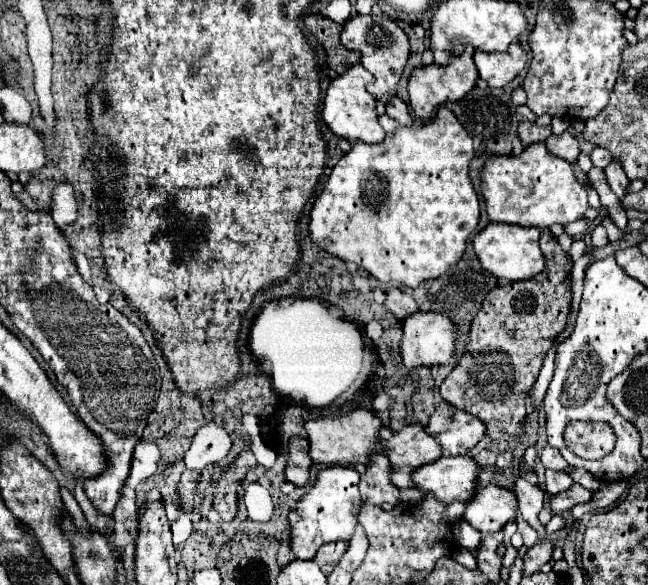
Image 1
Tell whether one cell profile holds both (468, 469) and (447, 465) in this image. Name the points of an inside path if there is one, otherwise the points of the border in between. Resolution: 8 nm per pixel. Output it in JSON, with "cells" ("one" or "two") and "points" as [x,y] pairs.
{"cells":"one","points":[[457,463]]}

